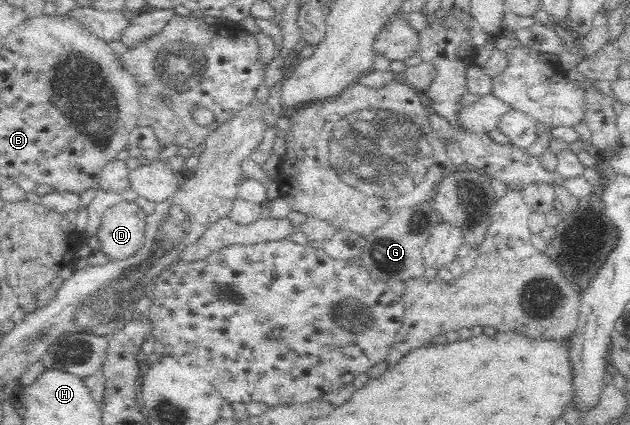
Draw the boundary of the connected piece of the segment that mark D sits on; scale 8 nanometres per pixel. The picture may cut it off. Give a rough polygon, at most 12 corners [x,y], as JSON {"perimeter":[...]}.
{"perimeter":[[122,199],[102,213],[94,242],[109,262],[145,244],[145,210]]}

